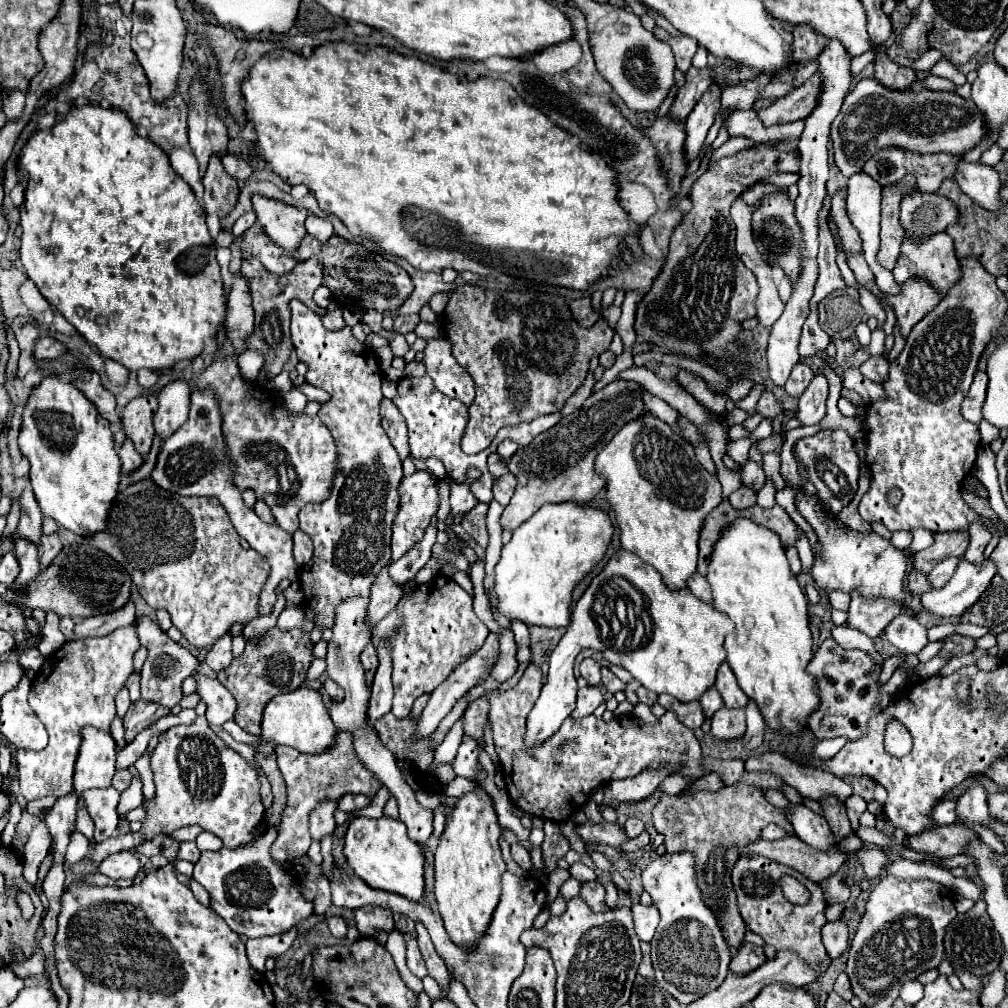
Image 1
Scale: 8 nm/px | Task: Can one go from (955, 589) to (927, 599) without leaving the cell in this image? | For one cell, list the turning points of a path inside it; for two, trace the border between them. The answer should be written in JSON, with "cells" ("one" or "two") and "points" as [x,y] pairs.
{"cells":"one","points":[[941,598]]}

